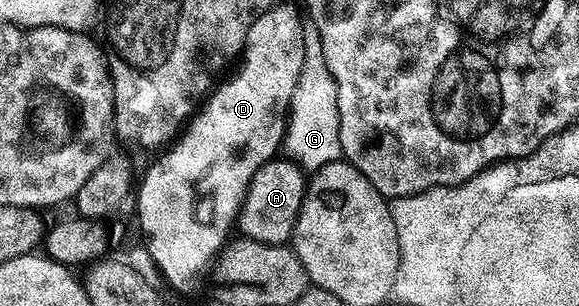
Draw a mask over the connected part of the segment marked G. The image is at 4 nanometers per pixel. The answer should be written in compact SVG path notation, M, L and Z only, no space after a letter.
M312 23L301 26L301 38L305 44L303 67L299 71L299 83L291 95L289 116L285 127L283 153L288 160L297 162L306 171L322 169L327 163L342 160L339 143L339 109L337 88L321 50L321 36Z

